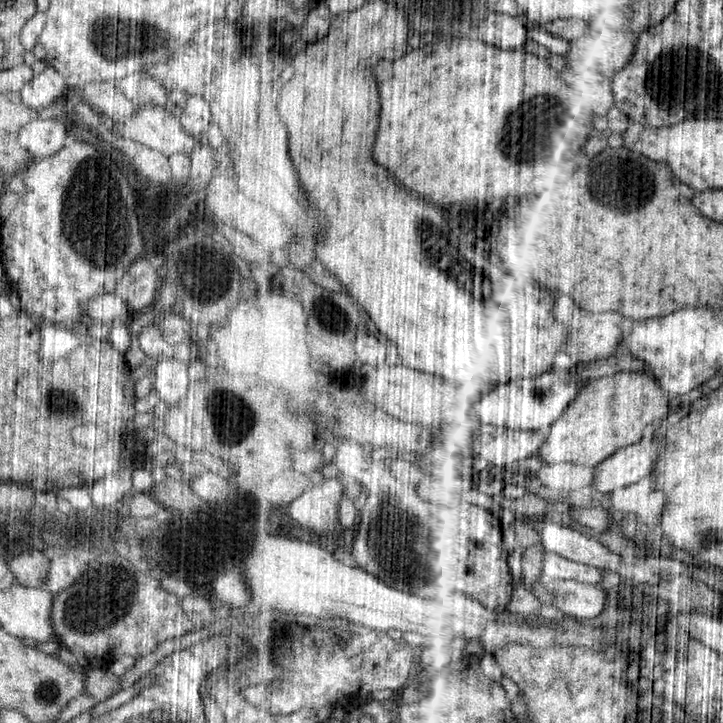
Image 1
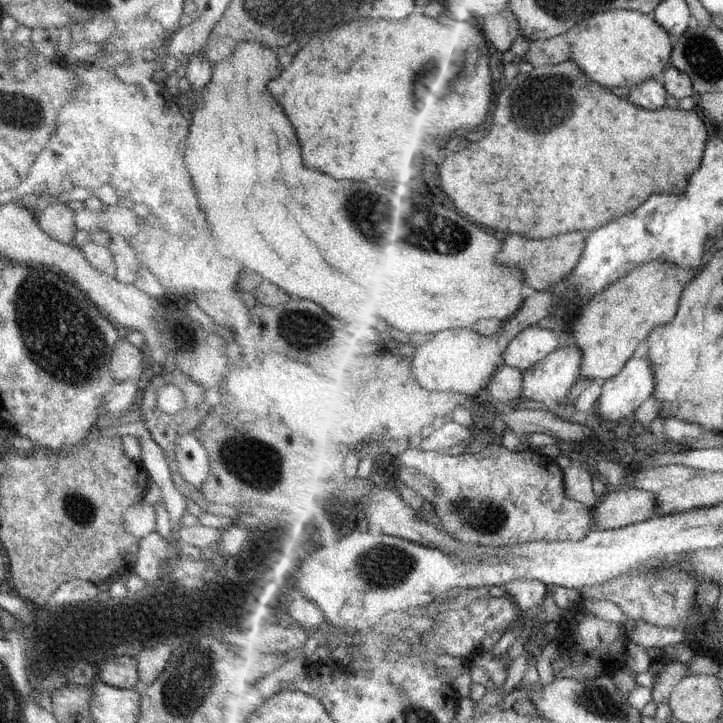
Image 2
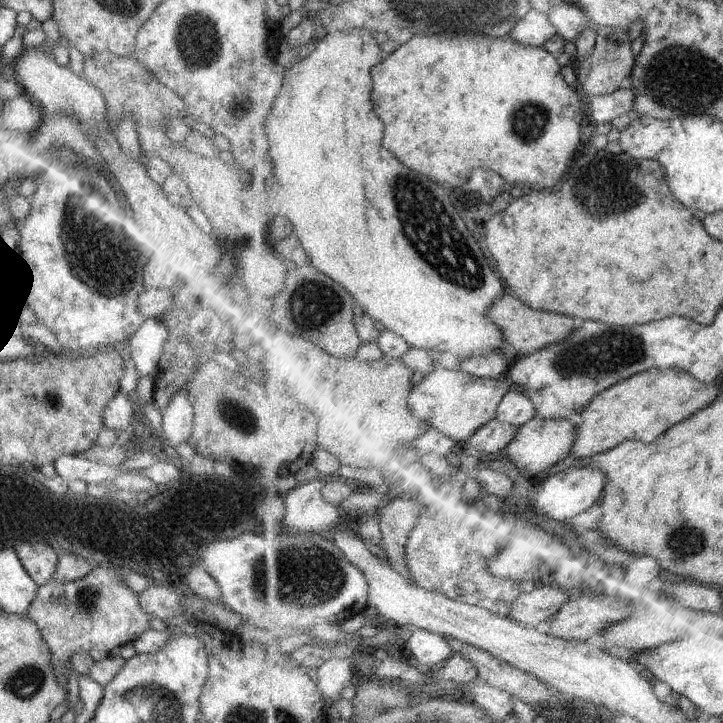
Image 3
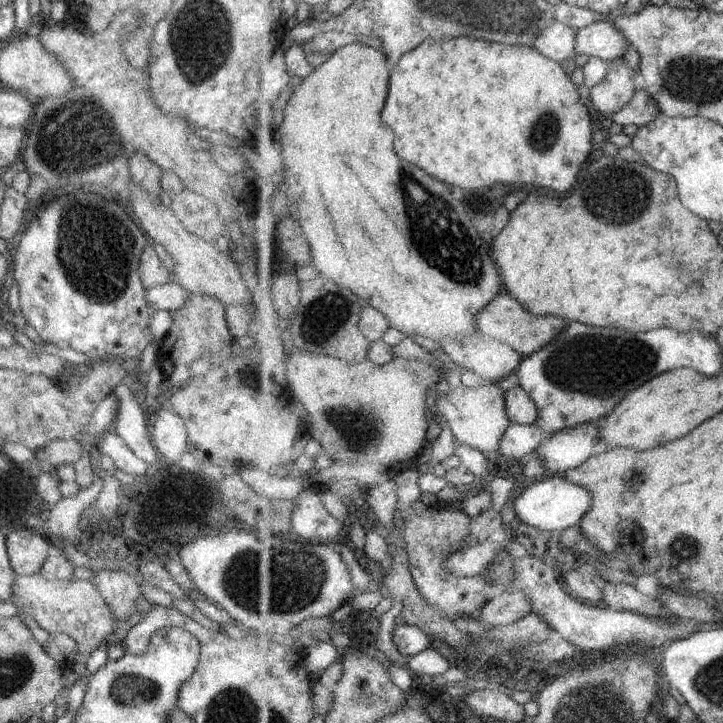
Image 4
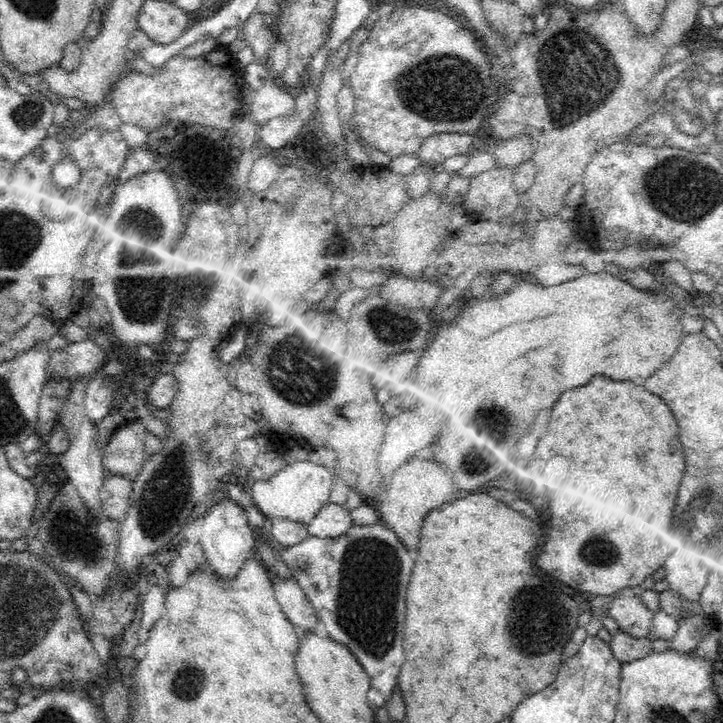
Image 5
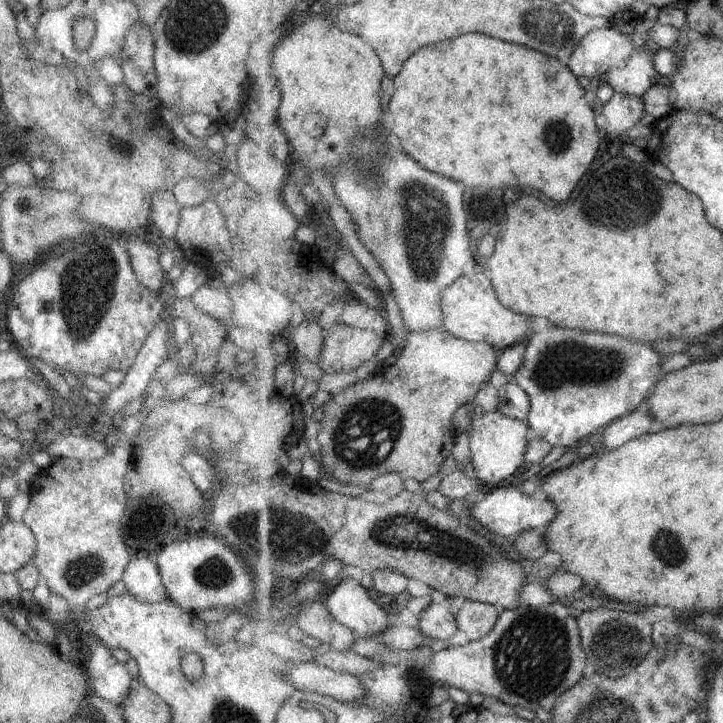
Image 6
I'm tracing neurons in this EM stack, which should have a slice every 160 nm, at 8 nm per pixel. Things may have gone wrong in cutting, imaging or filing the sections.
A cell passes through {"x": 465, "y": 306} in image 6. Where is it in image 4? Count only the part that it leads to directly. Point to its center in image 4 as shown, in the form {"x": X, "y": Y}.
{"x": 506, "y": 320}

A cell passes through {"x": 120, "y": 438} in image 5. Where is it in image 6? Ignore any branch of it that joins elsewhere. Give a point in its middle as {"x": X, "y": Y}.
{"x": 437, "y": 622}

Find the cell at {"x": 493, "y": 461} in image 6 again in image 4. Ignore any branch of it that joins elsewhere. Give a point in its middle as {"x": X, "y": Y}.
{"x": 478, "y": 417}

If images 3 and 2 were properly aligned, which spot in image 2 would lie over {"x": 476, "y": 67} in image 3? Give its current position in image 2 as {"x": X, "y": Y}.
{"x": 370, "y": 55}

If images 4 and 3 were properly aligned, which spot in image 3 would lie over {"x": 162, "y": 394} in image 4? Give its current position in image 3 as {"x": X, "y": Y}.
{"x": 169, "y": 399}

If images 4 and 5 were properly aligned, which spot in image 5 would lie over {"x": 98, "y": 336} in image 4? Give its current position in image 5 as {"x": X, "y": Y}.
{"x": 375, "y": 94}

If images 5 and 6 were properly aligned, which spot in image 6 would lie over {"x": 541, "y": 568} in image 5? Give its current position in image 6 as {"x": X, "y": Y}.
{"x": 568, "y": 193}

